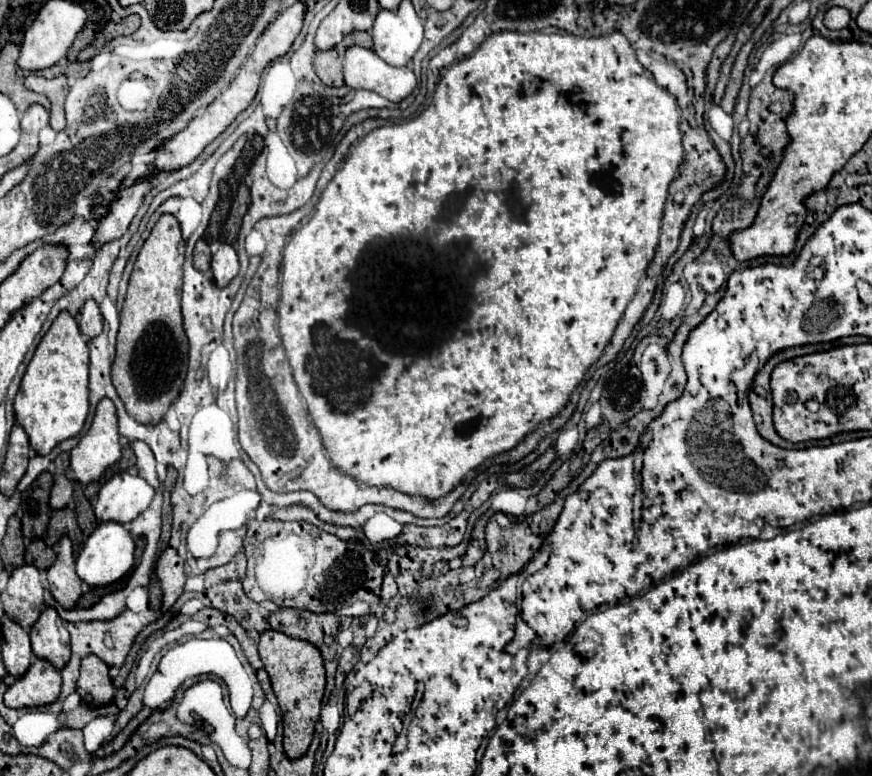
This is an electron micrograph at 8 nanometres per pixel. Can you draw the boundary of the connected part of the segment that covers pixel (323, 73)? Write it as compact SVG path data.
M335 49L315 53L315 73L329 87L343 87L343 61Z

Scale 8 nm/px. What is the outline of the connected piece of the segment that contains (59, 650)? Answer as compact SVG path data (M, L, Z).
M45 609L39 615L37 623L29 631L29 637L33 653L39 659L53 663L53 667L57 669L63 669L69 663L69 633L55 609Z

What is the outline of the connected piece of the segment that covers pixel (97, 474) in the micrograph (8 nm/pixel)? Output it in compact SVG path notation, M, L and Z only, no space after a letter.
M101 399L93 417L93 423L85 437L79 441L79 445L71 451L70 465L71 481L77 481L81 485L89 485L93 481L99 481L107 467L117 463L121 459L121 445L119 445L119 431L117 431L117 413L115 405L109 399Z

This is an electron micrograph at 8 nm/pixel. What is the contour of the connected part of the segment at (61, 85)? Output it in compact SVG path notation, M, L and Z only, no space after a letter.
M29 75L25 79L25 87L35 91L35 93L43 93L49 97L51 101L51 127L55 131L65 129L65 113L63 113L63 103L65 97L69 93L69 85L67 85L67 77L55 77L55 79L45 79L39 75Z

